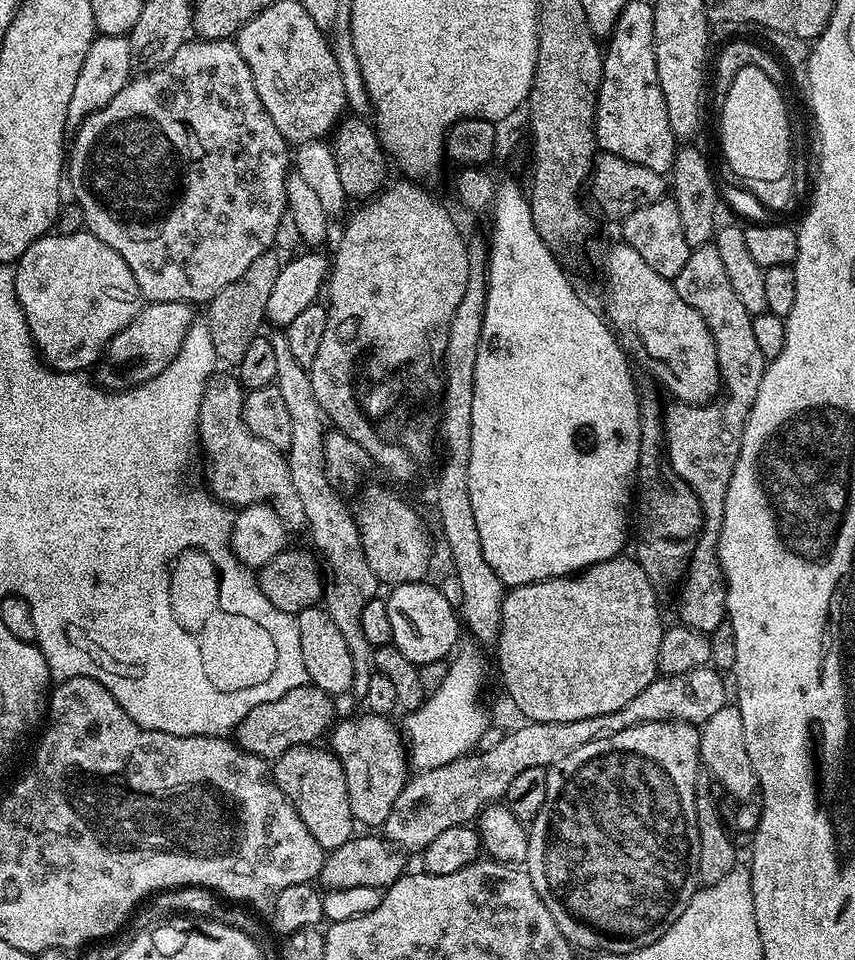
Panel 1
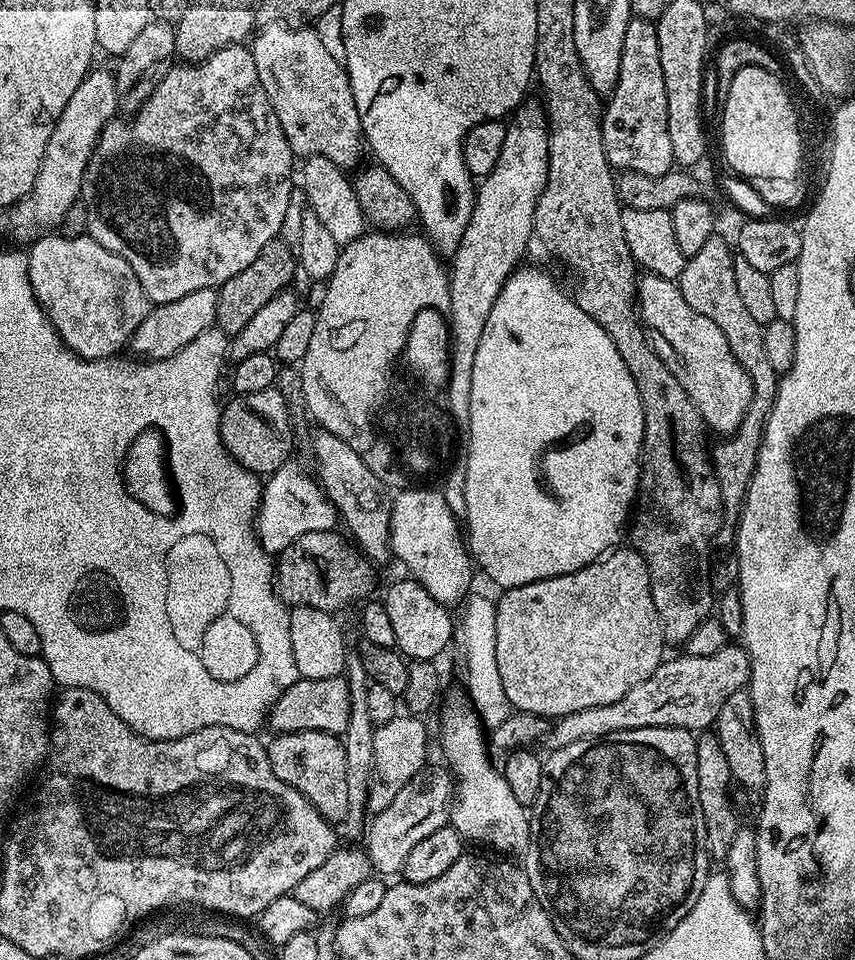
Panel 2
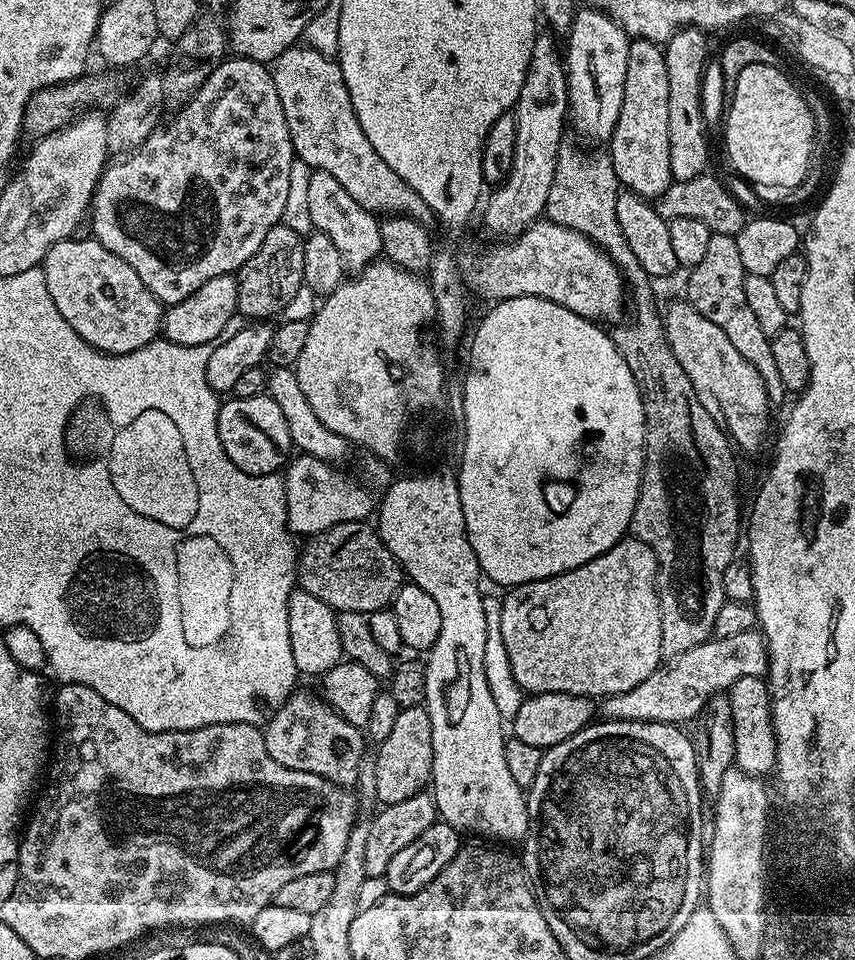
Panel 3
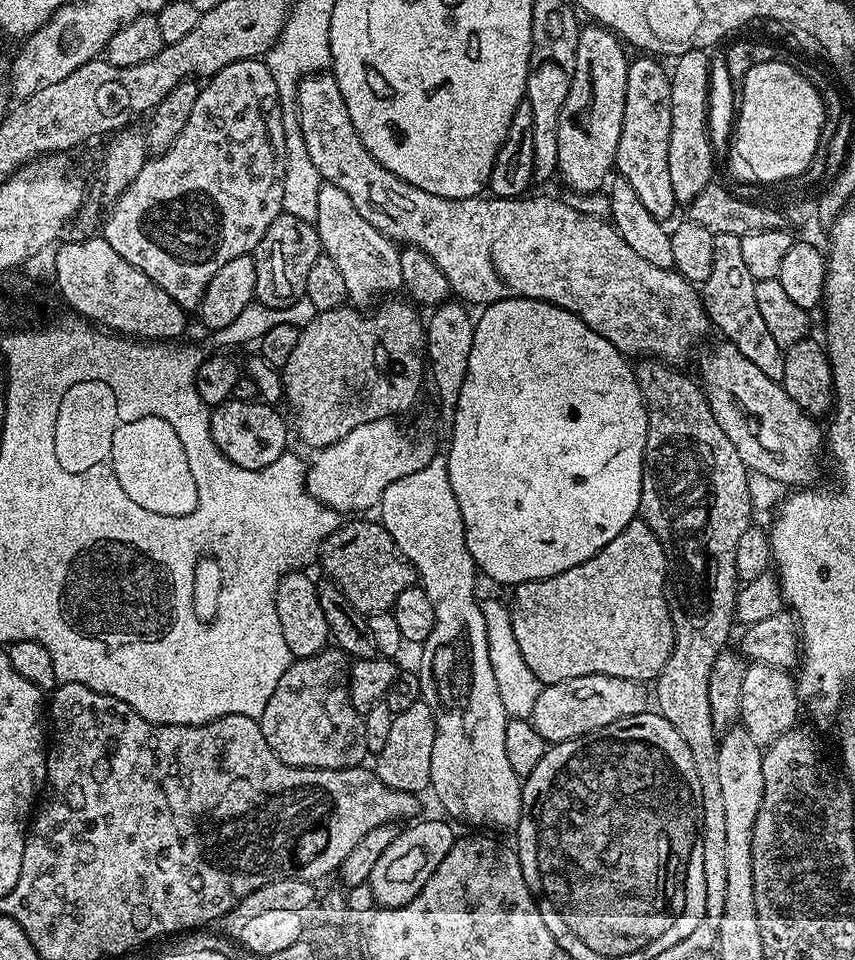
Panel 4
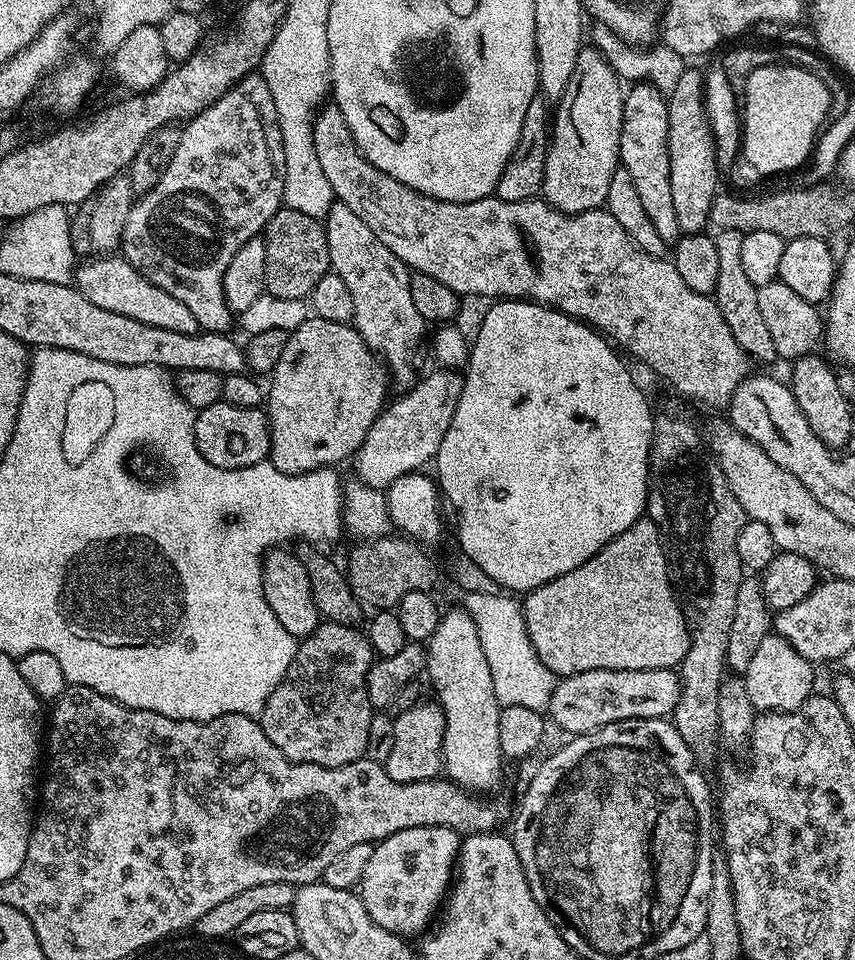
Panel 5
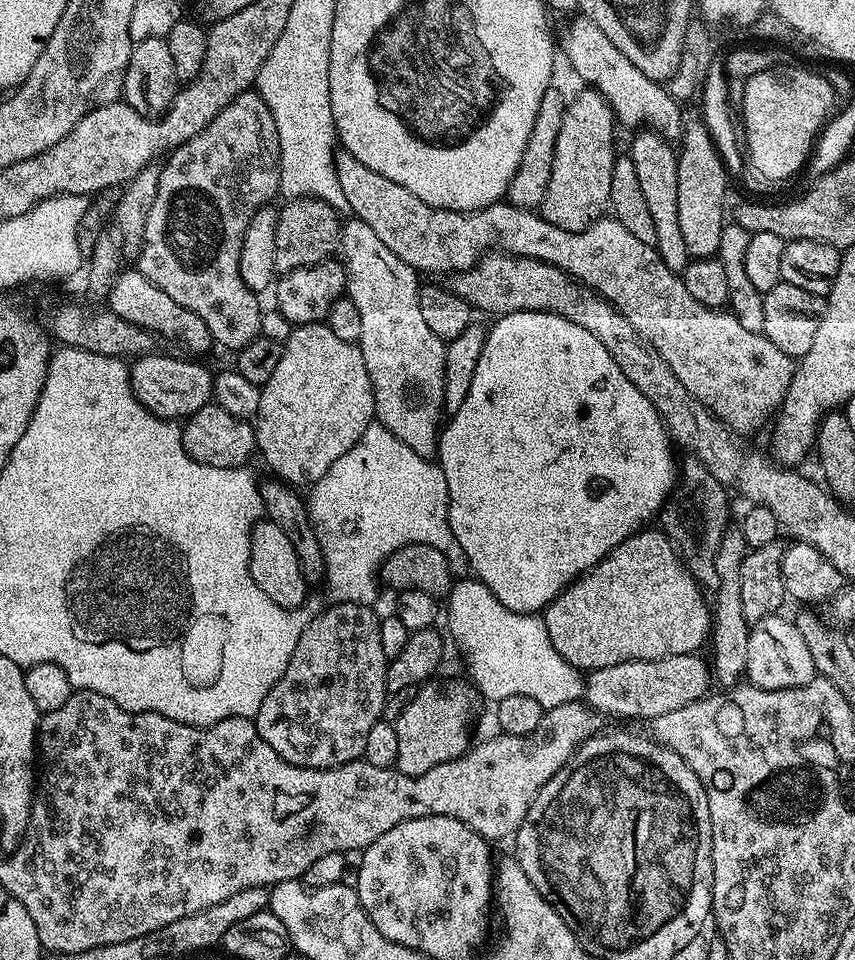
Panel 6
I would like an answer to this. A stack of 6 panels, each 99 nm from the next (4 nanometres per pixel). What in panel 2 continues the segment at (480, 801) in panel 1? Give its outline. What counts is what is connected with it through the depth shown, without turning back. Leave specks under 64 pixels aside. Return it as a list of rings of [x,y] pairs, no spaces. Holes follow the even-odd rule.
[[[726,646],[705,656],[679,654],[673,660],[665,659],[658,666],[658,670],[654,670],[654,674],[646,678],[646,682],[638,682],[638,686],[634,686],[634,690],[629,690],[627,694],[622,694],[618,702],[610,702],[607,706],[589,706],[587,710],[574,710],[574,714],[559,717],[547,729],[547,747],[561,748],[570,746],[570,742],[593,740],[643,728],[711,729],[722,705],[726,703],[726,698],[741,691],[748,682],[748,654],[743,647],[732,647]],[[425,766],[418,774],[414,774],[414,778],[402,786],[394,802],[390,802],[386,810],[375,813],[367,825],[366,851],[373,873],[384,878],[389,878],[395,872],[396,875],[403,873],[406,858],[410,858],[410,850],[414,850],[422,838],[430,838],[434,830],[442,830],[449,823],[453,799],[454,777],[447,767]]]

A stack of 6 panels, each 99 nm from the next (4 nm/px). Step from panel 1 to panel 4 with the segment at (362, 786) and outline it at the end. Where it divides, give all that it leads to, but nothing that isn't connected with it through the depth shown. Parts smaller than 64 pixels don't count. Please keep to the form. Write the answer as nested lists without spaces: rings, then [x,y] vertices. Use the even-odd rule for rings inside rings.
[[[423,698],[394,715],[394,726],[390,726],[386,746],[382,746],[382,750],[374,756],[376,776],[382,778],[382,782],[394,790],[423,793],[423,788],[425,791],[430,785],[430,754],[434,754],[435,733],[436,719]]]

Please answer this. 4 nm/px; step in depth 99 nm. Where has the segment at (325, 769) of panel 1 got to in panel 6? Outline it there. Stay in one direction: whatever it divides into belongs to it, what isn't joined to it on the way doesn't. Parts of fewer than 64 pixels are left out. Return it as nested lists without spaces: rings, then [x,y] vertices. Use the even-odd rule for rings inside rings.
[[[336,602],[328,607],[332,608],[326,609],[321,616],[313,615],[309,619],[308,625],[302,630],[302,638],[298,638],[298,646],[294,646],[294,654],[290,654],[290,662],[286,666],[282,678],[278,678],[278,682],[274,682],[270,694],[266,694],[266,698],[262,698],[262,706],[254,718],[256,729],[262,739],[270,746],[274,746],[274,750],[283,760],[299,768],[337,768],[339,764],[349,764],[352,760],[361,759],[366,750],[366,737],[370,735],[374,722],[381,720],[384,700],[389,696],[386,674],[388,673],[390,658],[382,650],[381,617],[379,615],[375,616],[372,613],[373,609],[367,604]]]

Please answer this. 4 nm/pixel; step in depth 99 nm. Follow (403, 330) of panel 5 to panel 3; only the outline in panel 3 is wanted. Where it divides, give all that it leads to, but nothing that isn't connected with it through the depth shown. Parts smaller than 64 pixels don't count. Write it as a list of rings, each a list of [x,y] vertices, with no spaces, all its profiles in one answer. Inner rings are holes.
[[[309,171],[307,204],[310,205],[310,218],[315,231],[326,234],[330,242],[338,249],[338,254],[344,256],[344,266],[348,270],[359,270],[372,263],[381,255],[380,220],[373,213],[367,212],[334,177],[325,172]]]

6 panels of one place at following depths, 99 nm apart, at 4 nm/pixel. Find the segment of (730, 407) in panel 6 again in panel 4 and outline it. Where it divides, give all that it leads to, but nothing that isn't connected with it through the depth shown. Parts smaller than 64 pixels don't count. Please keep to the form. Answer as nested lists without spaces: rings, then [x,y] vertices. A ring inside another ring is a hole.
[[[331,74],[305,76],[298,86],[296,105],[302,130],[302,142],[306,142],[306,154],[310,154],[310,159],[314,162],[321,181],[338,186],[338,190],[342,190],[350,198],[350,202],[354,202],[358,214],[362,214],[362,218],[366,218],[366,222],[370,222],[370,226],[374,226],[374,230],[378,230],[387,240],[400,246],[417,248],[427,254],[438,266],[438,270],[442,270],[442,274],[446,274],[446,282],[450,282],[453,293],[461,301],[467,302],[469,305],[480,304],[479,306],[497,304],[503,300],[541,300],[547,304],[553,304],[574,314],[582,322],[586,322],[586,326],[590,326],[590,330],[602,334],[602,338],[606,338],[606,342],[610,342],[628,358],[636,356],[635,358],[655,358],[665,362],[680,362],[676,360],[682,359],[707,332],[710,332],[708,315],[700,300],[700,293],[694,285],[686,278],[682,278],[672,268],[650,266],[650,262],[638,258],[638,254],[634,254],[634,249],[626,246],[626,238],[622,238],[622,234],[618,234],[616,227],[607,219],[582,214],[571,203],[563,204],[562,201],[551,200],[548,196],[529,195],[527,198],[487,198],[488,200],[484,200],[485,197],[479,195],[455,200],[454,198],[442,198],[438,194],[426,194],[426,190],[418,190],[418,186],[410,186],[410,182],[390,174],[390,170],[386,170],[386,166],[382,166],[372,157],[370,150],[366,150],[362,138],[358,138],[358,130],[354,130],[354,122],[350,122],[350,110],[346,110],[342,90],[338,90],[338,82]]]

